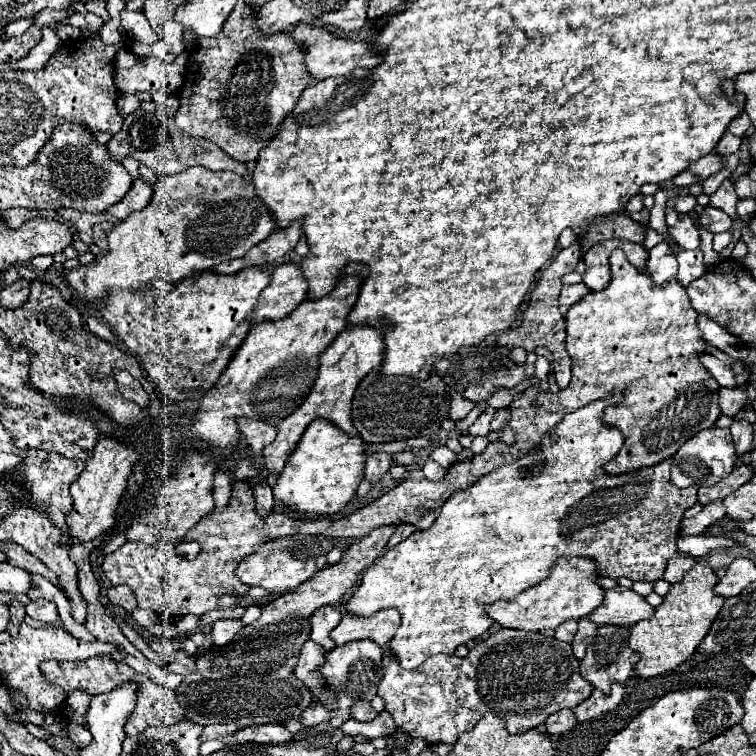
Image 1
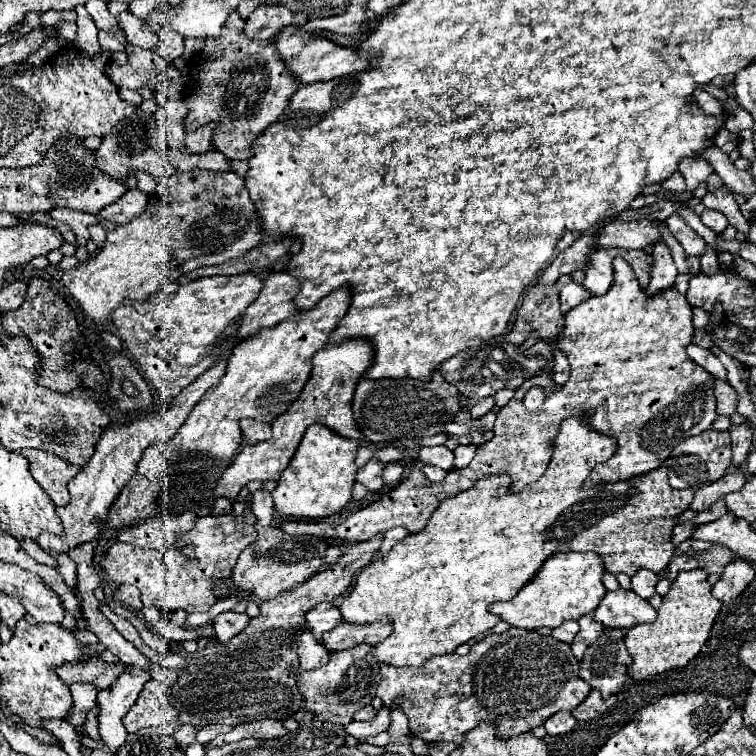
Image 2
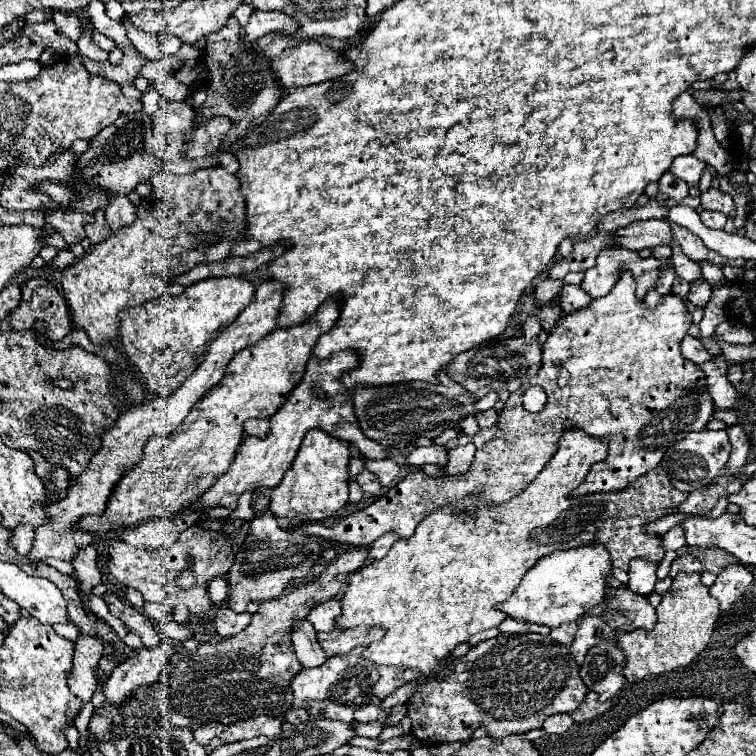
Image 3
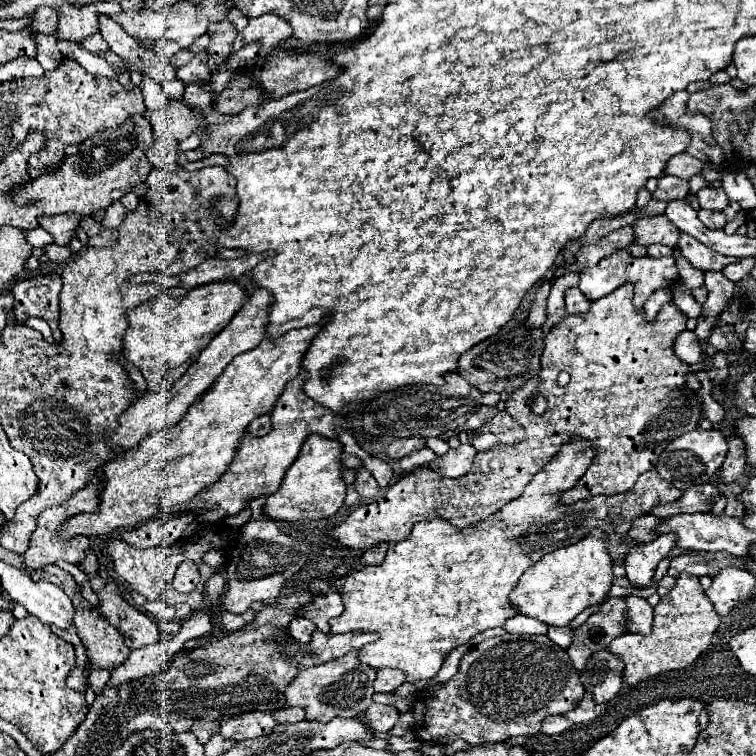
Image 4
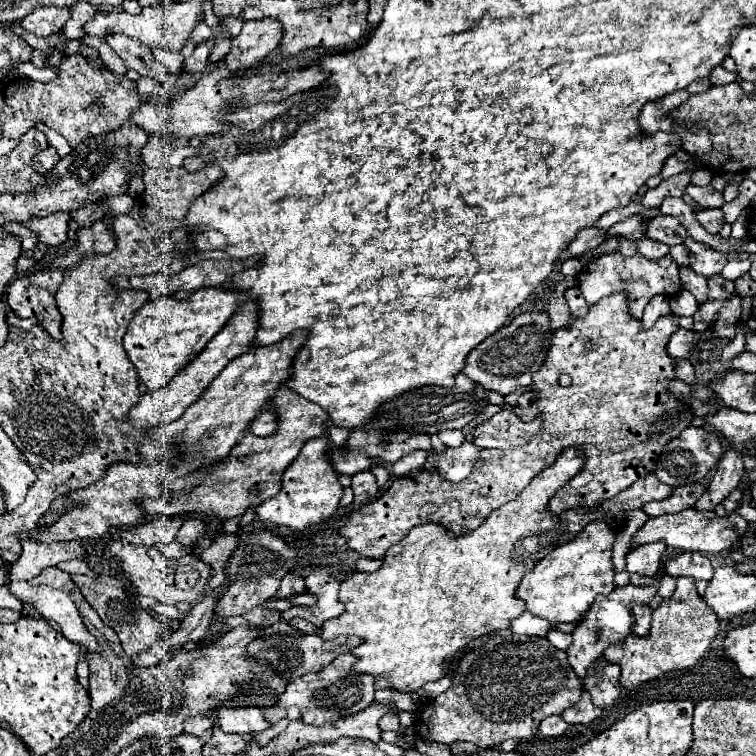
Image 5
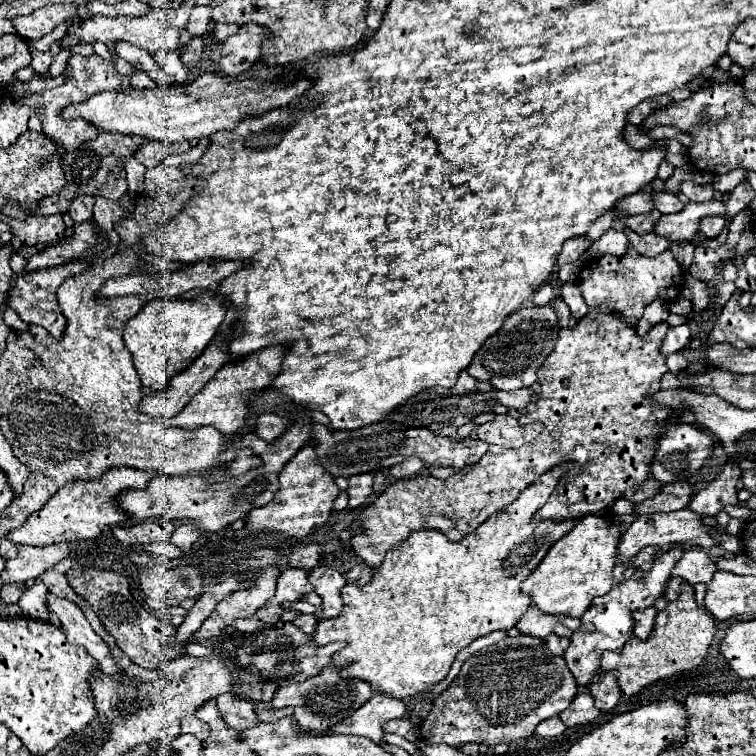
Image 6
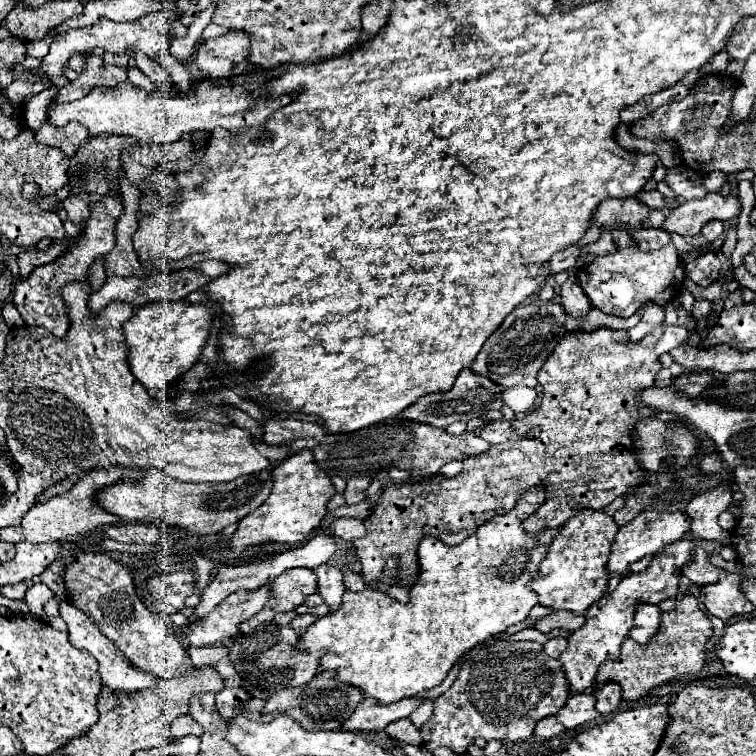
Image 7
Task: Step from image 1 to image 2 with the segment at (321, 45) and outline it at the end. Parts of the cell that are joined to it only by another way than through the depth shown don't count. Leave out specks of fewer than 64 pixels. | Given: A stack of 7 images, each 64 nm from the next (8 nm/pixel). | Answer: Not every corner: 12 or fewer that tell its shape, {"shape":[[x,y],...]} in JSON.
{"shape":[[288,26],[274,38],[302,84],[362,70],[354,48]]}

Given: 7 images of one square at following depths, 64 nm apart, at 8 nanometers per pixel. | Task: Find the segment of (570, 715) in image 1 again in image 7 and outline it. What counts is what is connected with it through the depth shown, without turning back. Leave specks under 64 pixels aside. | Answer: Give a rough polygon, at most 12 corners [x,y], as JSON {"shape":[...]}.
{"shape":[[548,716],[536,724],[534,734],[554,738],[564,732],[556,716]]}

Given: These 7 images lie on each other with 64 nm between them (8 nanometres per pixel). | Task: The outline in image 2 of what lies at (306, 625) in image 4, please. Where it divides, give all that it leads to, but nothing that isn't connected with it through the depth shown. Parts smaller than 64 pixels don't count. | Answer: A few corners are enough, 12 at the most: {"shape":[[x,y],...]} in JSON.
{"shape":[[306,628],[298,638],[298,672],[324,666],[330,652]]}

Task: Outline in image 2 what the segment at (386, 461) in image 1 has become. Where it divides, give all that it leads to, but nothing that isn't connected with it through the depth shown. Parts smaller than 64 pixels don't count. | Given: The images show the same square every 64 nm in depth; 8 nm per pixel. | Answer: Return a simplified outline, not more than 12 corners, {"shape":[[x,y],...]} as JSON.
{"shape":[[370,458],[358,470],[358,482],[370,490],[382,488],[386,464]]}

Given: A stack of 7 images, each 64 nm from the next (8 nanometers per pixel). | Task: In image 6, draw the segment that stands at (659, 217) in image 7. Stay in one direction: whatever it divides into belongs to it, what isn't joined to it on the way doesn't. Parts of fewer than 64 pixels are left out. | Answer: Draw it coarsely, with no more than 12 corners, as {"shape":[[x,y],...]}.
{"shape":[[656,210],[622,218],[622,226],[648,234],[662,214]]}

